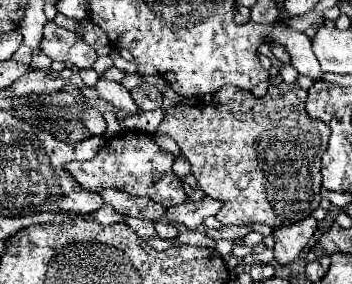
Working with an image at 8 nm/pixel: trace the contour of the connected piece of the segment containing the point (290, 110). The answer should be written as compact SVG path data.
M225 85L215 93L217 105L171 105L165 109L165 117L157 127L157 135L169 135L175 139L183 155L193 165L193 175L201 189L207 195L223 201L223 209L215 215L223 225L265 223L273 229L281 225L293 225L309 217L311 211L319 207L319 169L329 141L327 125L323 125L323 121L313 121L305 113L305 99L307 91L299 85L271 85L265 97L255 97L249 91Z

